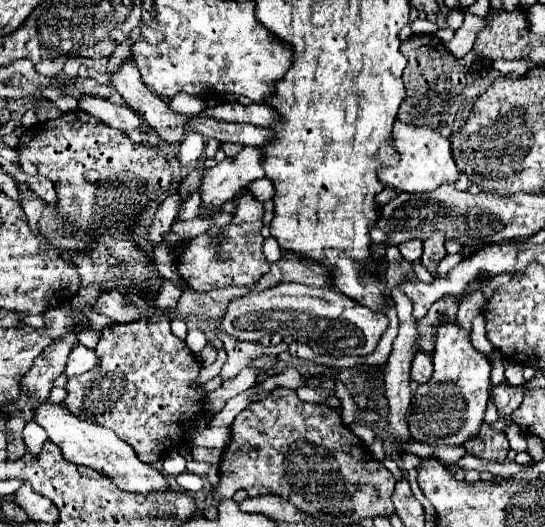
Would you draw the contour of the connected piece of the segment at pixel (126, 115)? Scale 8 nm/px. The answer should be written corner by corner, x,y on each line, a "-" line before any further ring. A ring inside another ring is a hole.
83,94
79,98
79,108
91,116
97,116
101,122
105,122
111,128
117,128
125,134
131,130
139,130
141,122
143,122
141,116
135,114
135,110
131,110
129,106
115,104
115,102
109,102
105,98
91,96
91,94

